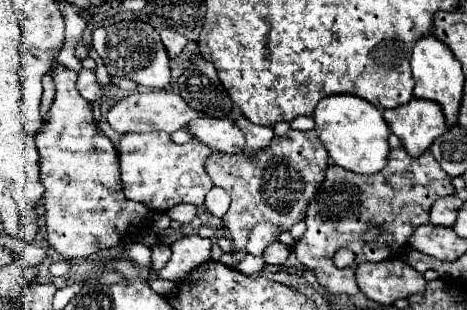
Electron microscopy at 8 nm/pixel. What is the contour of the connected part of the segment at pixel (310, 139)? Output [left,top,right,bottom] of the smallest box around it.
[206,129,328,265]

